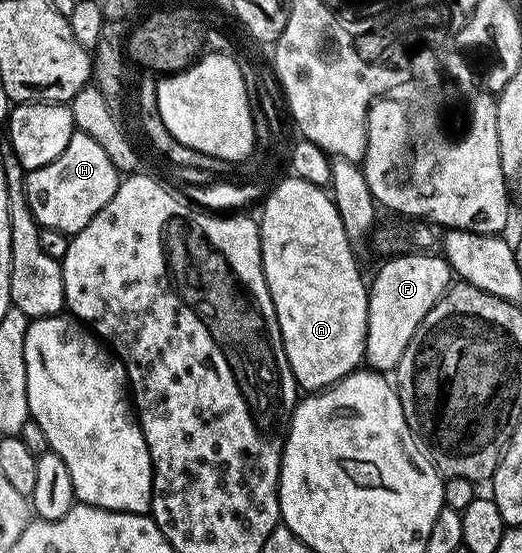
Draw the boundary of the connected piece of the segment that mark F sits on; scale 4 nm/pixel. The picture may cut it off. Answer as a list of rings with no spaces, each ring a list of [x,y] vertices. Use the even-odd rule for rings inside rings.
[[[406,251],[400,257],[391,255],[375,273],[375,278],[370,278],[369,292],[367,294],[367,356],[366,364],[375,371],[393,371],[399,366],[401,355],[405,355],[405,347],[409,347],[409,339],[417,331],[417,327],[429,315],[433,303],[441,299],[443,294],[453,284],[451,264],[446,257],[436,255],[431,251]]]

